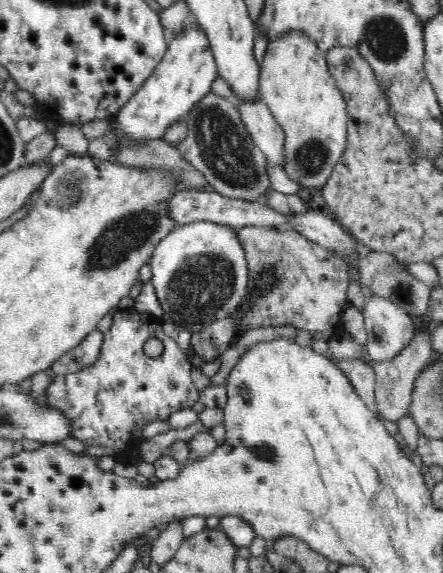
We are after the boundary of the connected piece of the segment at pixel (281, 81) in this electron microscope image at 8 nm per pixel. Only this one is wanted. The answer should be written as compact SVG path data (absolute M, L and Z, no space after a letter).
M292 30L269 40L259 70L261 99L285 132L285 164L280 166L299 186L325 186L332 168L346 149L348 112L343 94L328 68L326 53L319 50L317 43L310 36Z

